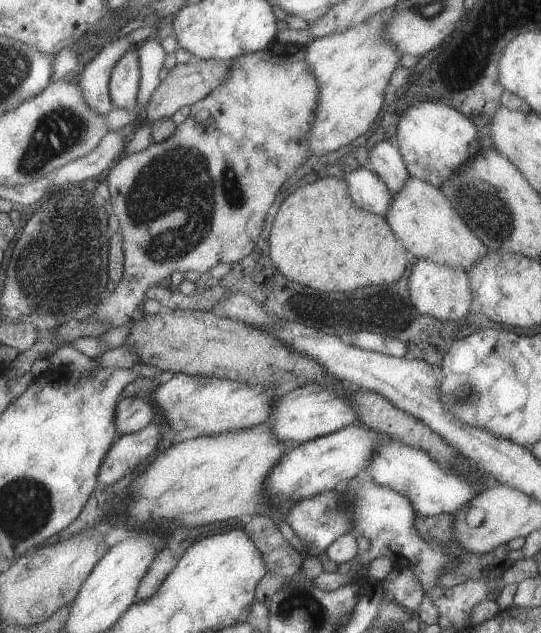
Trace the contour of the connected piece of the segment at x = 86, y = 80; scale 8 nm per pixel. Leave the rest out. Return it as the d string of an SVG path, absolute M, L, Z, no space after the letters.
M128 37L110 42L88 62L80 73L80 83L87 102L98 112L108 115L114 109L111 97L111 77L118 62L131 49L137 49Z

